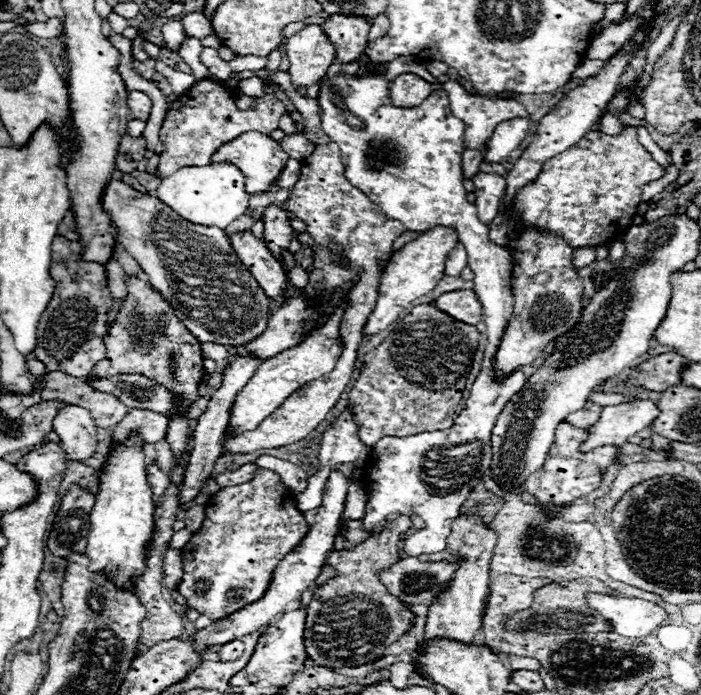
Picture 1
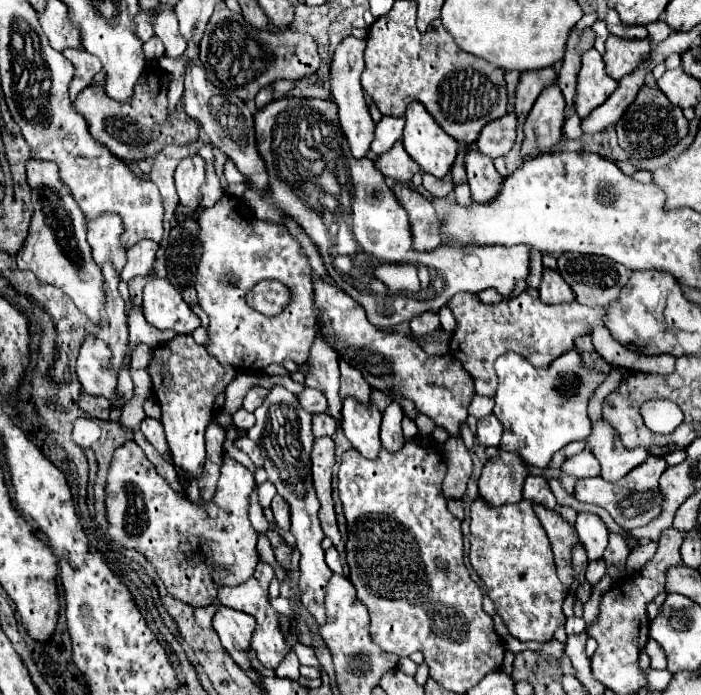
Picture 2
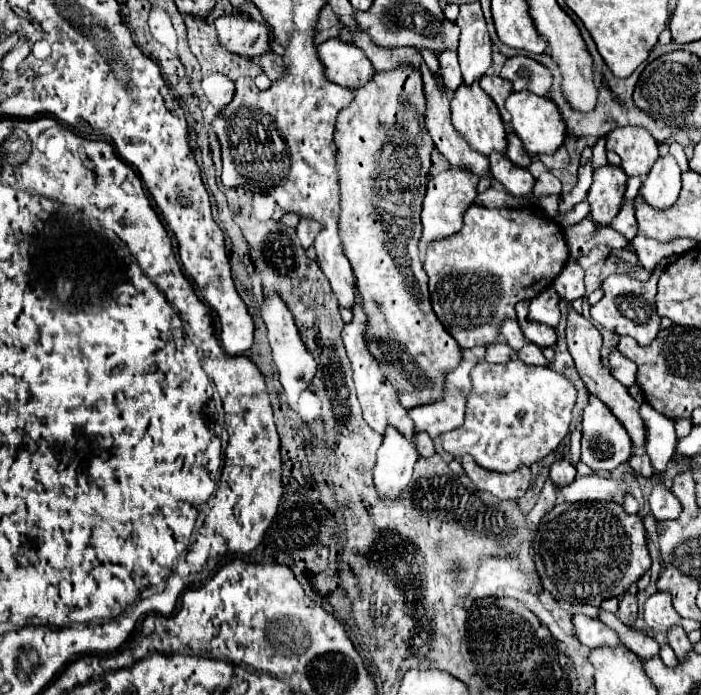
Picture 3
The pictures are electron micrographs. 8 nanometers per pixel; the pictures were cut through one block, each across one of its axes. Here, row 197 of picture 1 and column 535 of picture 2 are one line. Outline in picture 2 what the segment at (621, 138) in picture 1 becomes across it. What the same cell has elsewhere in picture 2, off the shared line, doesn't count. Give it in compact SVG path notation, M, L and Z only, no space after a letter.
M478 498L472 504L470 518L472 518L470 520L470 554L468 554L470 564L474 566L478 576L484 580L488 596L496 604L496 612L506 622L510 634L522 642L552 640L554 632L566 624L566 616L562 612L566 592L564 592L562 582L558 580L552 548L542 524L538 522L532 510L532 502L526 500L526 504L508 504L508 506L492 508Z

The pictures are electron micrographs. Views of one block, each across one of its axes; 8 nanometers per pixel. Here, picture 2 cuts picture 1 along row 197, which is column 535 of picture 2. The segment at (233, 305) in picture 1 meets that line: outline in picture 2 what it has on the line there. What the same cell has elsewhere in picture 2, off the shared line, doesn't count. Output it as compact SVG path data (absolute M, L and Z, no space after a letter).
M550 84L538 96L524 124L524 160L550 150L562 136L566 102L556 84Z

